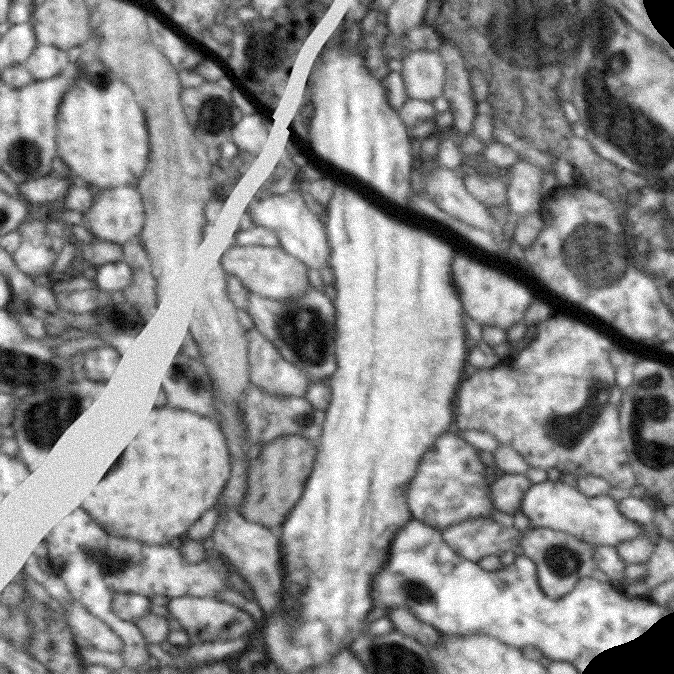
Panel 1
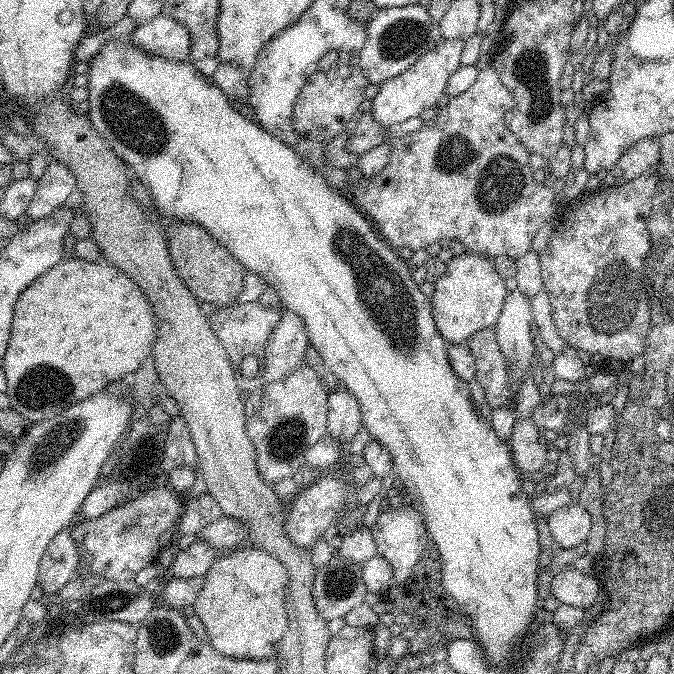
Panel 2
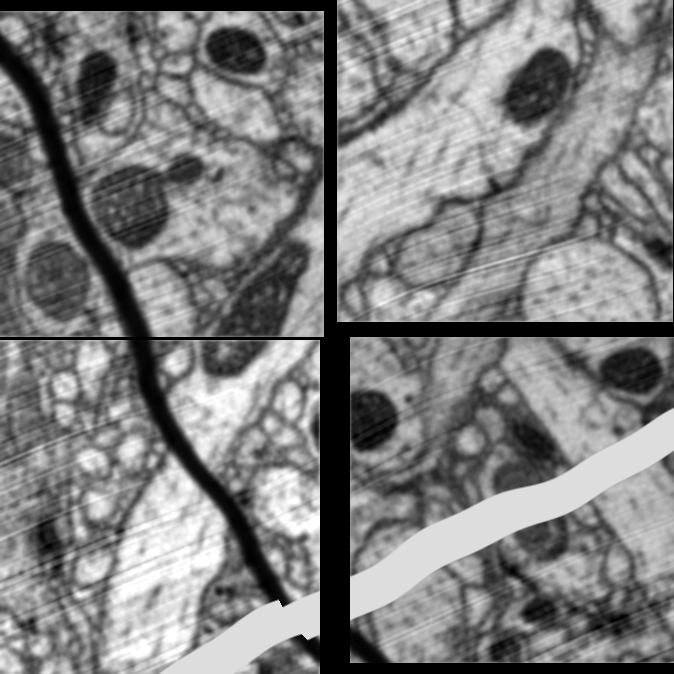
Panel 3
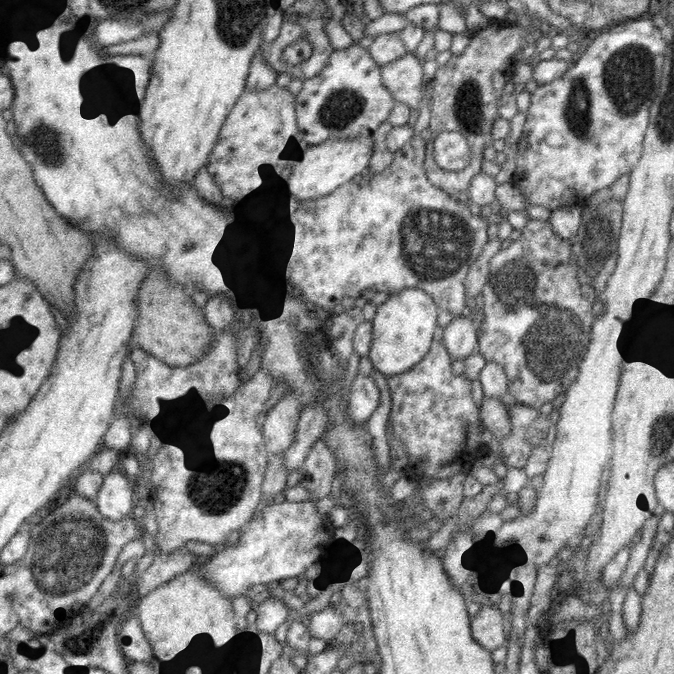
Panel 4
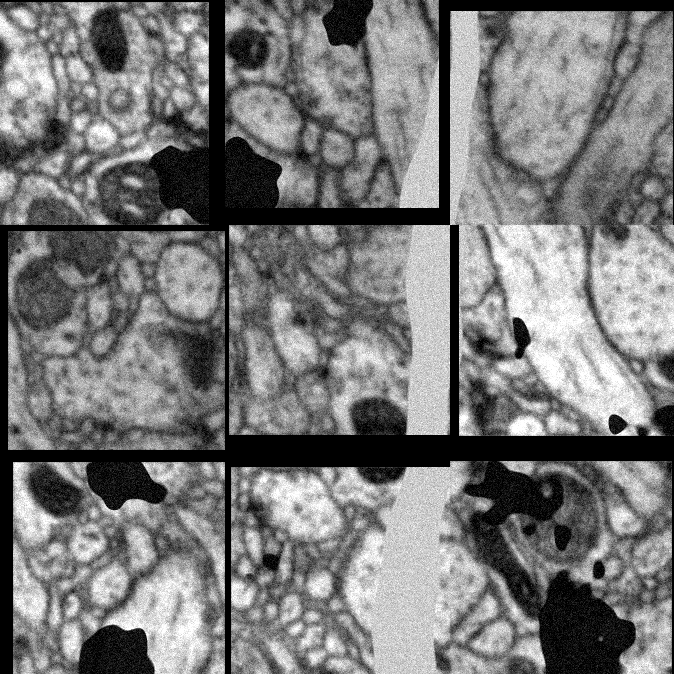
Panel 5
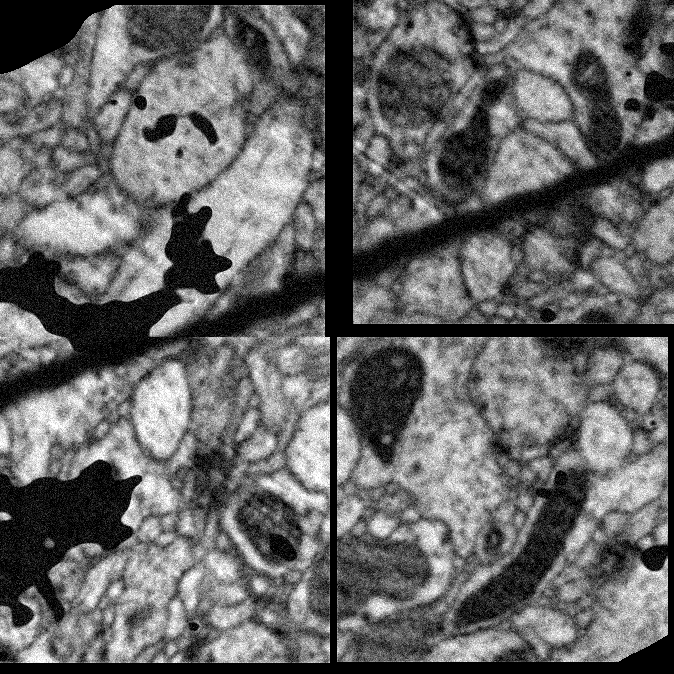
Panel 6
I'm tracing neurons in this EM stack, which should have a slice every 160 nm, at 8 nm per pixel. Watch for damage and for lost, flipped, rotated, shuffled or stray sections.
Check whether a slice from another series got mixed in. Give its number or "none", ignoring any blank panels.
none

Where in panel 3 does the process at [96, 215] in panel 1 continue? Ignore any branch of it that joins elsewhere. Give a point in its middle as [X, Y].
[289, 503]

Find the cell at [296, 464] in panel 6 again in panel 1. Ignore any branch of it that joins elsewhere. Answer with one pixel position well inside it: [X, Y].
[493, 284]

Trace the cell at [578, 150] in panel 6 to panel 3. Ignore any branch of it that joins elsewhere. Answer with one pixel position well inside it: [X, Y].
[479, 603]

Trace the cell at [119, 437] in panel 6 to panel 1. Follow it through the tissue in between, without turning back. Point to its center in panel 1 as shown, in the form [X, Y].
[561, 561]

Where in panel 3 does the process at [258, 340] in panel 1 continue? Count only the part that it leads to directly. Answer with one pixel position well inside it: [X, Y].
[390, 304]

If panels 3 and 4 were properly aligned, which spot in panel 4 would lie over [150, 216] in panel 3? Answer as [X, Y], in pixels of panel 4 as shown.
[416, 251]

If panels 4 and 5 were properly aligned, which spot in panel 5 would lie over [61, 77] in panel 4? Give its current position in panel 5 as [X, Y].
[565, 44]

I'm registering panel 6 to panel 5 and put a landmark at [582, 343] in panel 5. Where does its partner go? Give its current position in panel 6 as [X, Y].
[257, 172]

